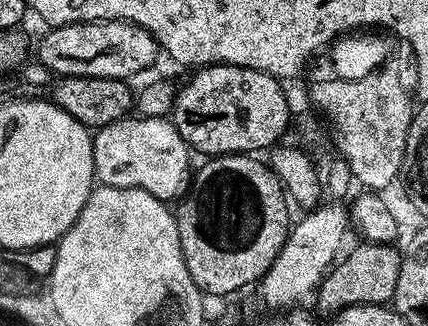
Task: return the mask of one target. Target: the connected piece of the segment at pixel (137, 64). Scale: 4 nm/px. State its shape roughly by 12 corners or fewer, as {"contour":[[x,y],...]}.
{"contour":[[123,20],[48,30],[37,51],[56,76],[129,81],[159,46]]}

